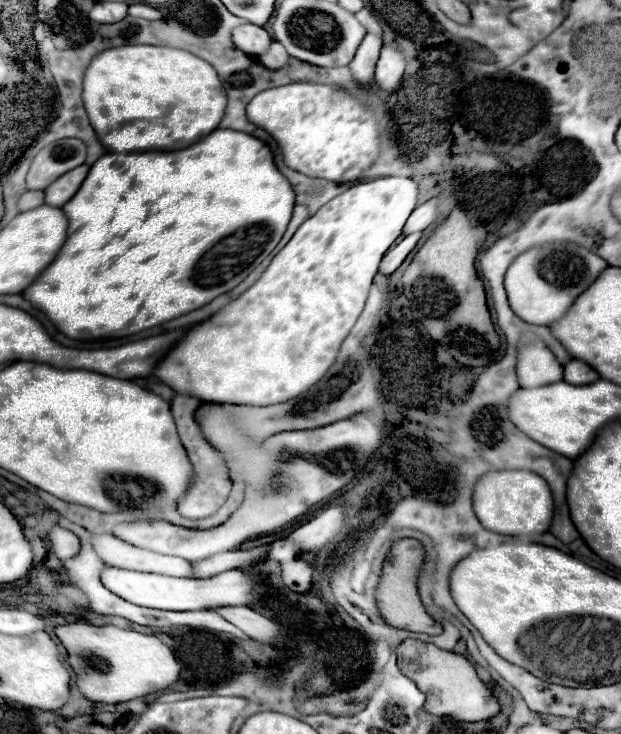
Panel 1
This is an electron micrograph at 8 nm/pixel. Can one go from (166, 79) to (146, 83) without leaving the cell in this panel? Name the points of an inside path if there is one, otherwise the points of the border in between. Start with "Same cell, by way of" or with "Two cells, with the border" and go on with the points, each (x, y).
Same cell, by way of (160, 72)

